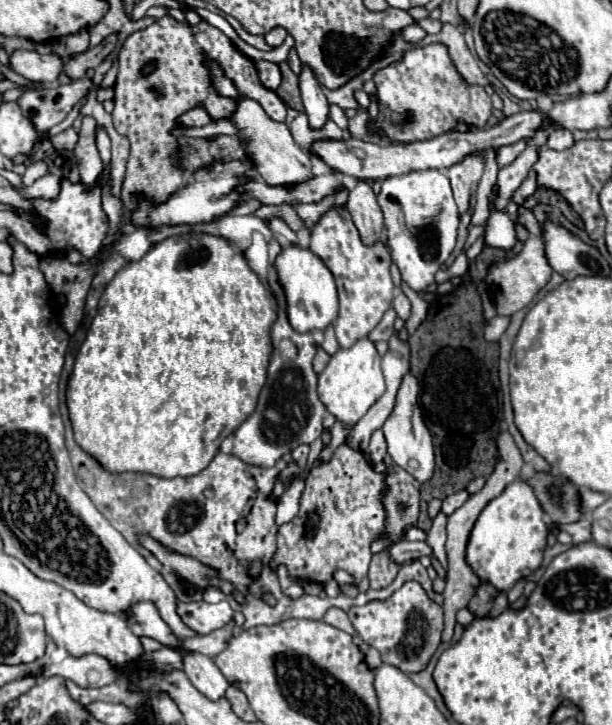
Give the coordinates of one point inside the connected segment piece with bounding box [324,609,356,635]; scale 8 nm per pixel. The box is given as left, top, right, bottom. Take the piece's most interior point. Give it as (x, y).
(337, 618)

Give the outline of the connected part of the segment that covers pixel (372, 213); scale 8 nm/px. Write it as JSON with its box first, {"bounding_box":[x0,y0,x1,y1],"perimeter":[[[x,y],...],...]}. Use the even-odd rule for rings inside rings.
{"bounding_box":[346,181,384,245],"perimeter":[[[366,181],[358,183],[358,187],[350,191],[346,209],[352,215],[352,221],[364,245],[374,245],[382,239],[382,233],[384,233],[382,211],[380,211],[380,205],[376,203],[376,195],[372,187]]]}

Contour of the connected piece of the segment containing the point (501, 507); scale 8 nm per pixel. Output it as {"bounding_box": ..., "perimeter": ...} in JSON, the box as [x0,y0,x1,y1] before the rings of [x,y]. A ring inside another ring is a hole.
{"bounding_box":[466,479,548,591],"perimeter":[[[520,479],[510,483],[482,509],[466,545],[466,563],[478,575],[480,583],[490,583],[496,591],[510,591],[518,579],[540,569],[548,537],[542,515],[544,511],[538,499],[534,499],[534,491]]]}

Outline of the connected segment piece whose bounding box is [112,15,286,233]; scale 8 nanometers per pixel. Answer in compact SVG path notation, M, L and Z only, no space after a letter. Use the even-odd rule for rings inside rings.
M164 15L162 19L154 21L150 27L132 33L120 53L118 53L118 79L114 85L114 127L118 133L126 135L132 143L126 179L122 187L122 201L124 201L124 231L134 231L136 227L130 223L130 211L138 203L138 195L144 193L156 203L166 199L166 195L172 195L178 191L178 187L184 181L184 171L176 165L178 161L178 137L172 135L176 127L182 127L176 119L184 115L186 111L194 107L204 107L212 121L218 119L230 119L236 111L238 99L234 97L222 97L214 85L206 61L214 61L220 65L224 75L232 79L232 83L238 89L238 99L254 99L262 105L266 115L274 121L286 119L286 105L284 101L272 91L266 89L258 77L258 69L252 59L242 55L238 47L216 27L212 27L206 21L200 21L196 25L180 23L170 15ZM148 63L156 63L156 71L148 77L140 75L140 69Z

